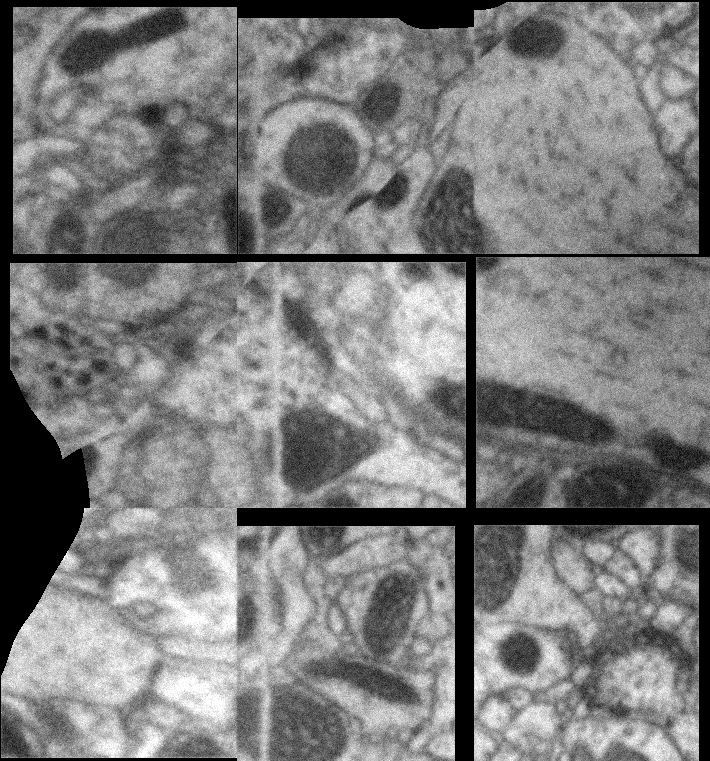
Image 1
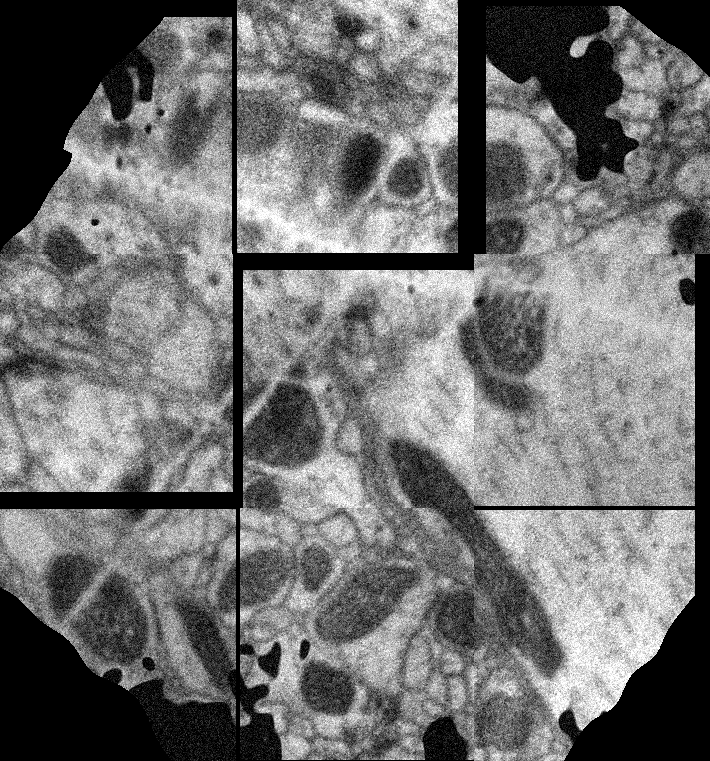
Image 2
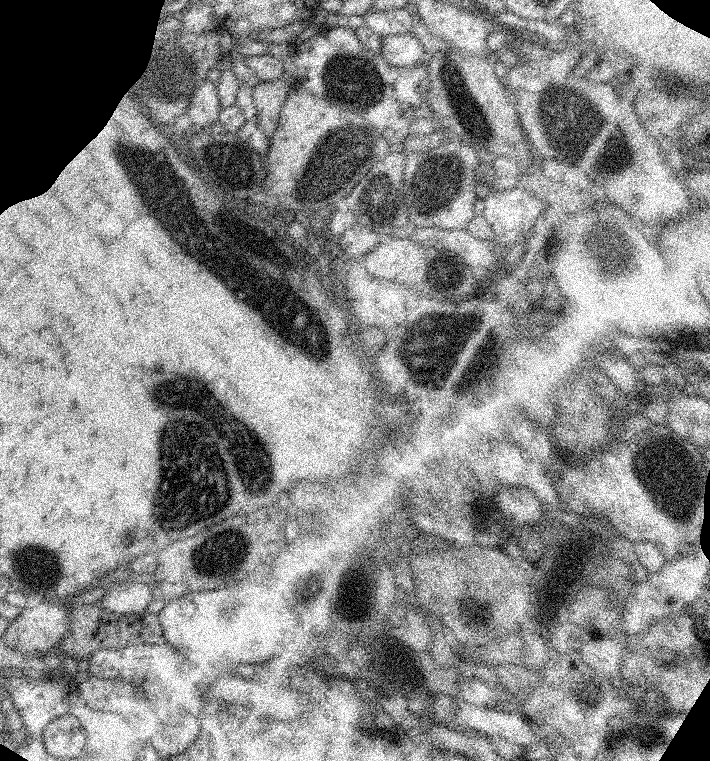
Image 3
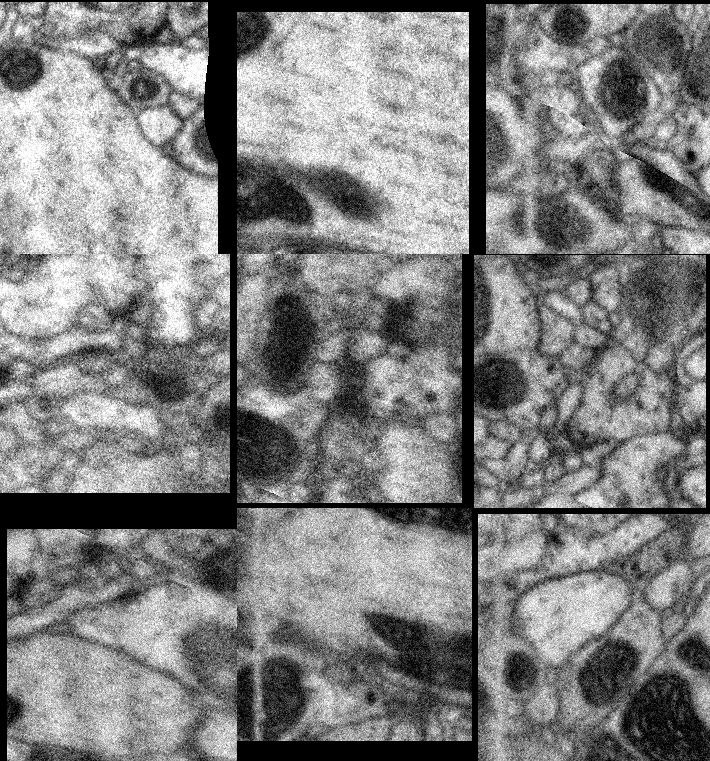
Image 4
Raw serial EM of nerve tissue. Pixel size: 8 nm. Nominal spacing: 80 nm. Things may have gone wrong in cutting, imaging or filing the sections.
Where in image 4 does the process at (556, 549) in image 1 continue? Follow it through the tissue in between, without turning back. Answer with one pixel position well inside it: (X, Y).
(559, 335)

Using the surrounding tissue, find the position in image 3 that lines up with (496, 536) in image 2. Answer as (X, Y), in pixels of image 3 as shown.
(183, 254)

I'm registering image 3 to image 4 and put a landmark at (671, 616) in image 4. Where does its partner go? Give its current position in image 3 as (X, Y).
(131, 573)

